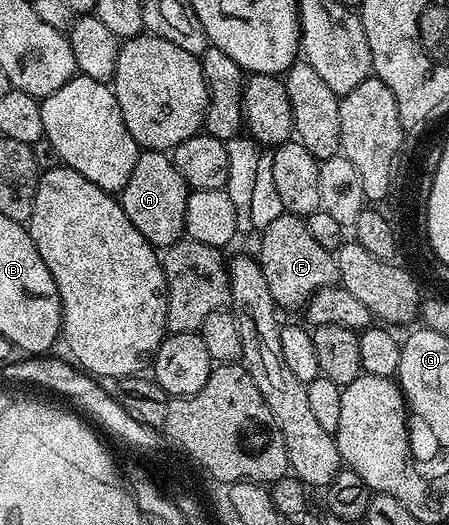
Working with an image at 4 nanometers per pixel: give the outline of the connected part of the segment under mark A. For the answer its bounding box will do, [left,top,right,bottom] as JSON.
[120,150,191,249]

